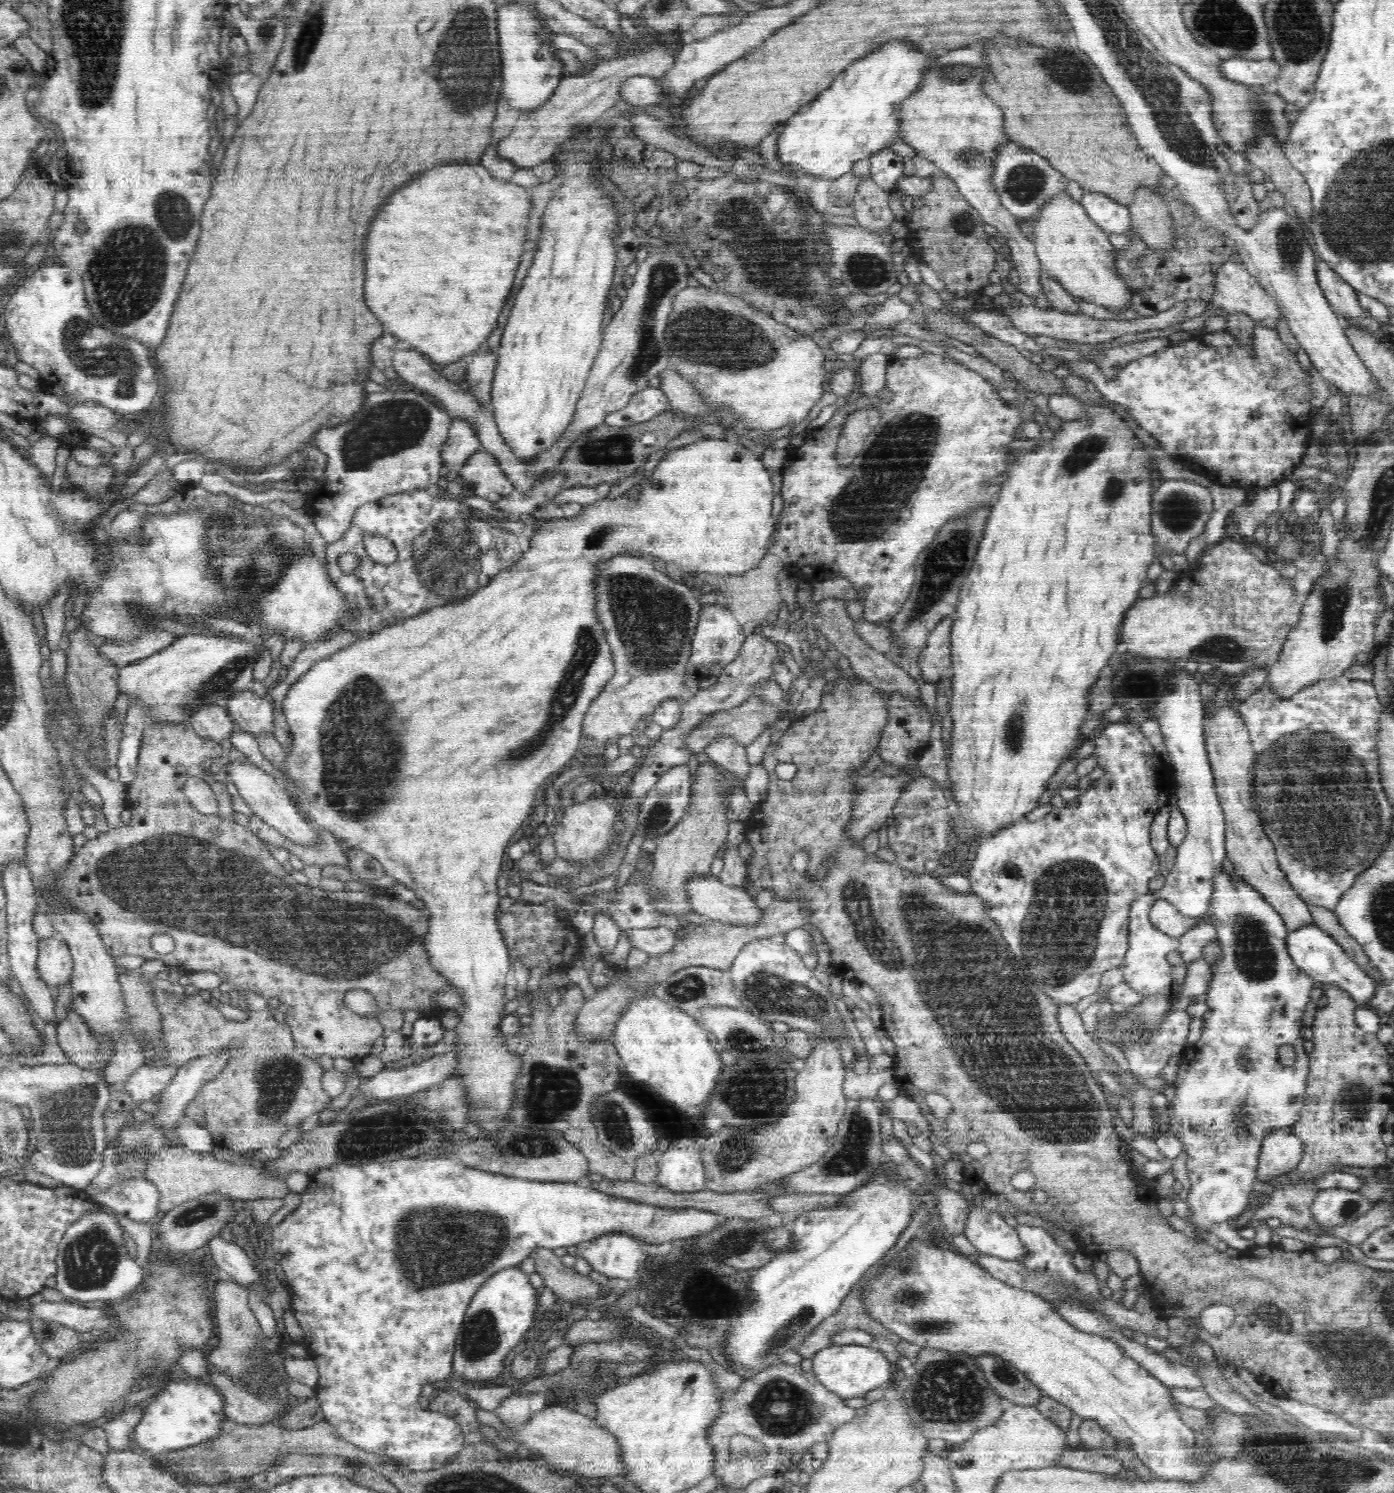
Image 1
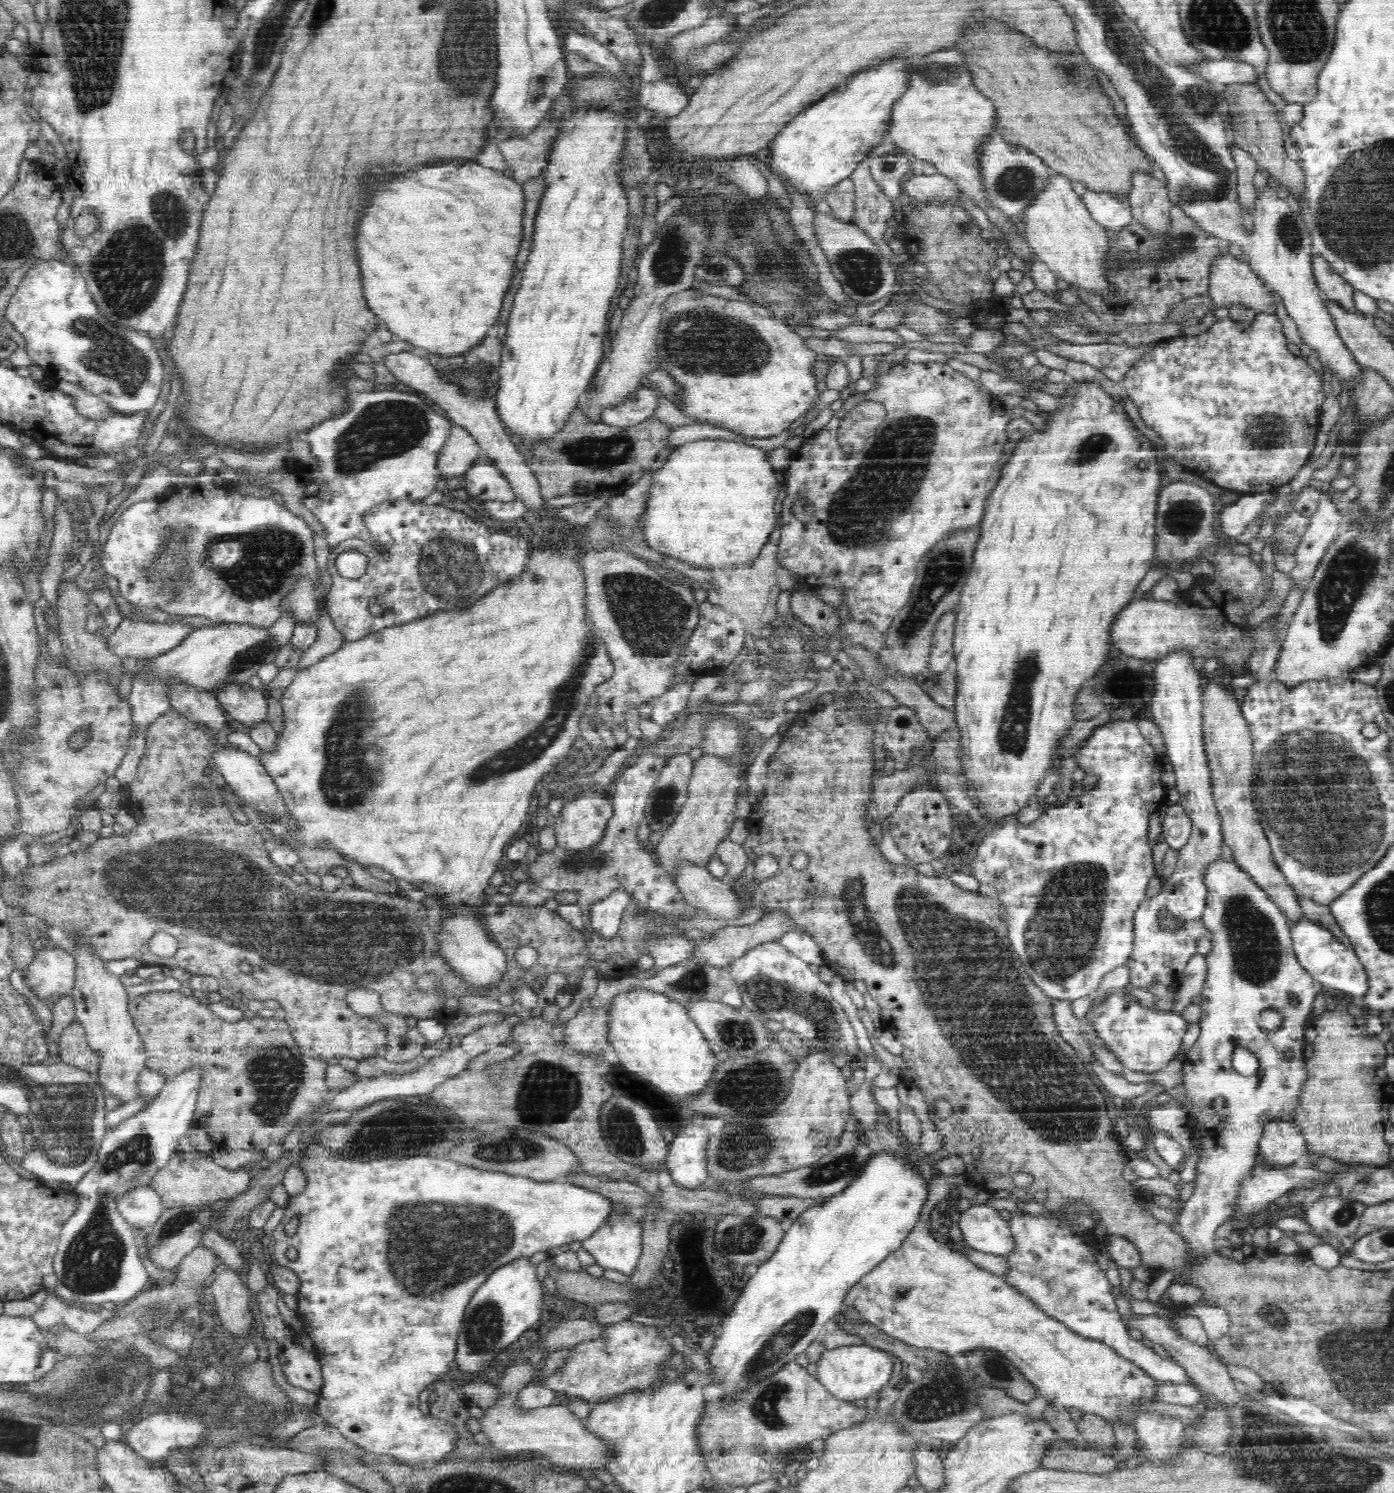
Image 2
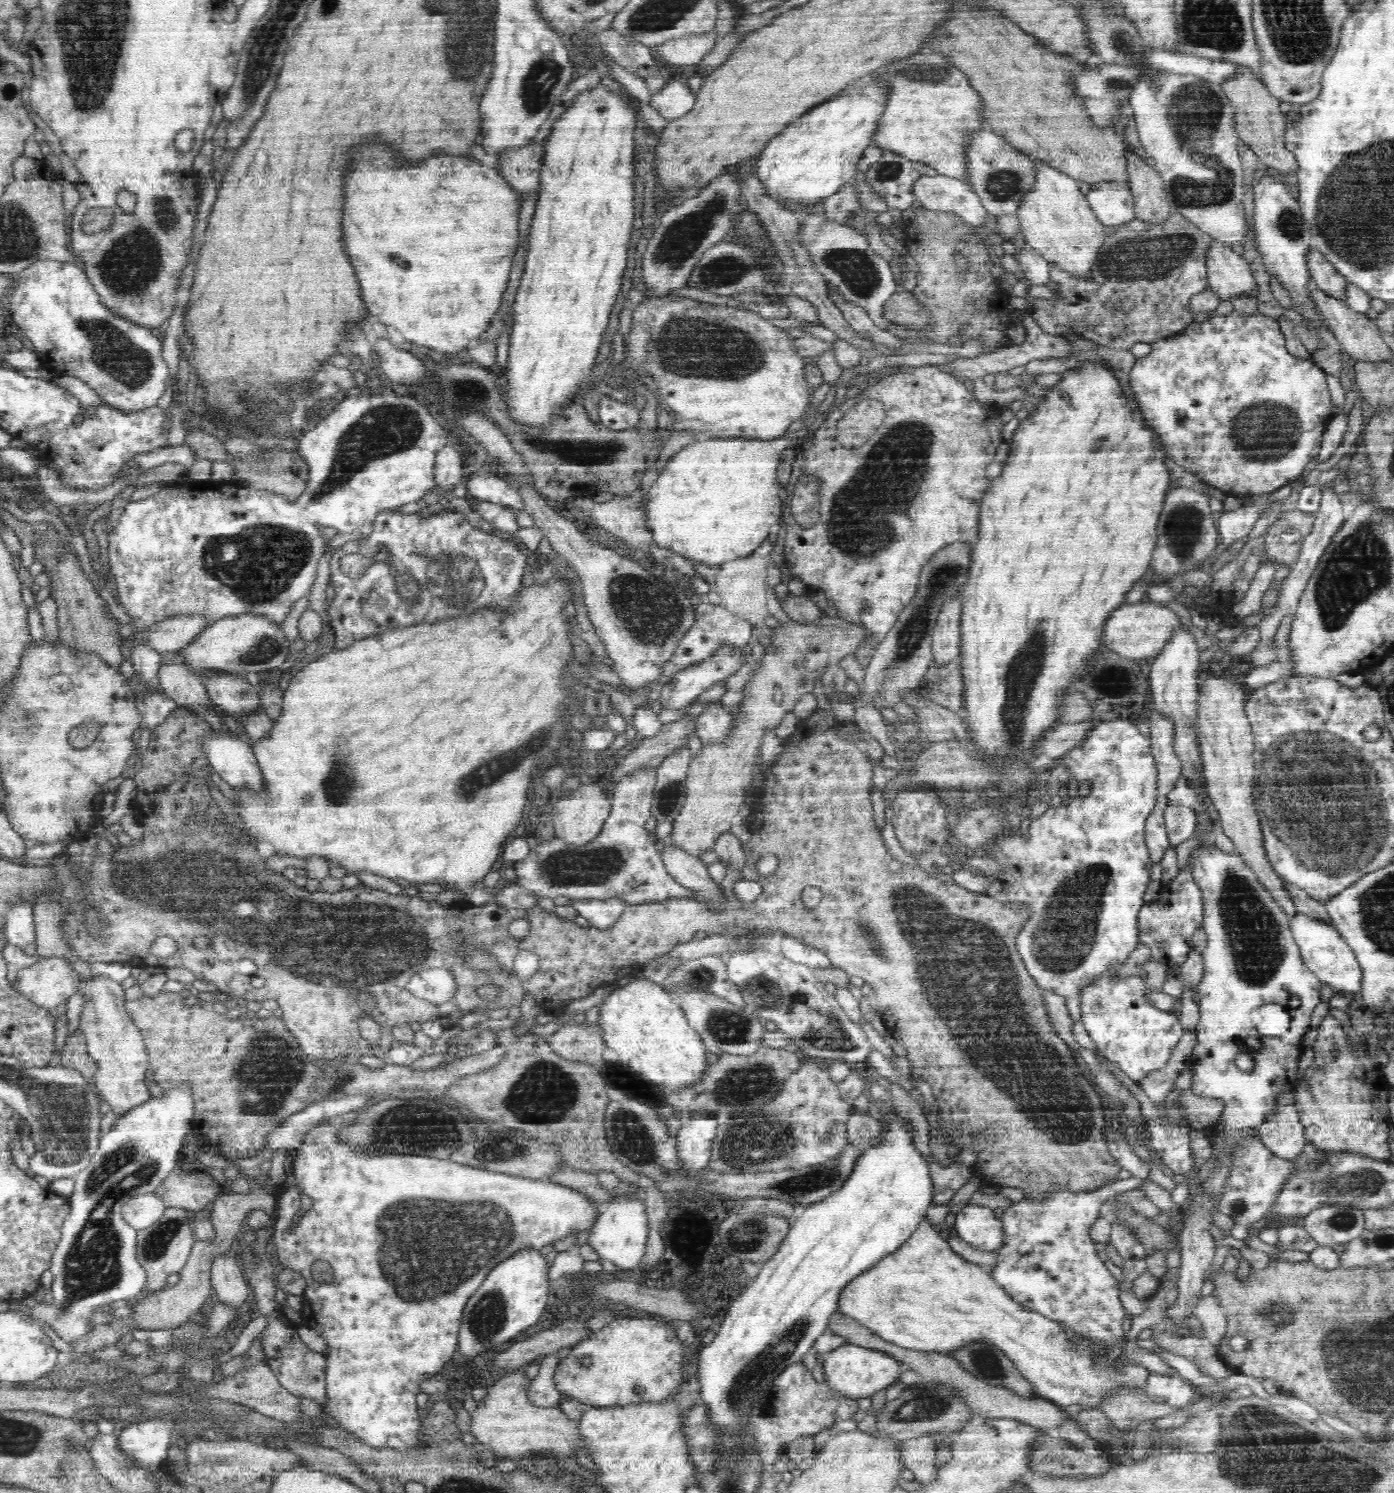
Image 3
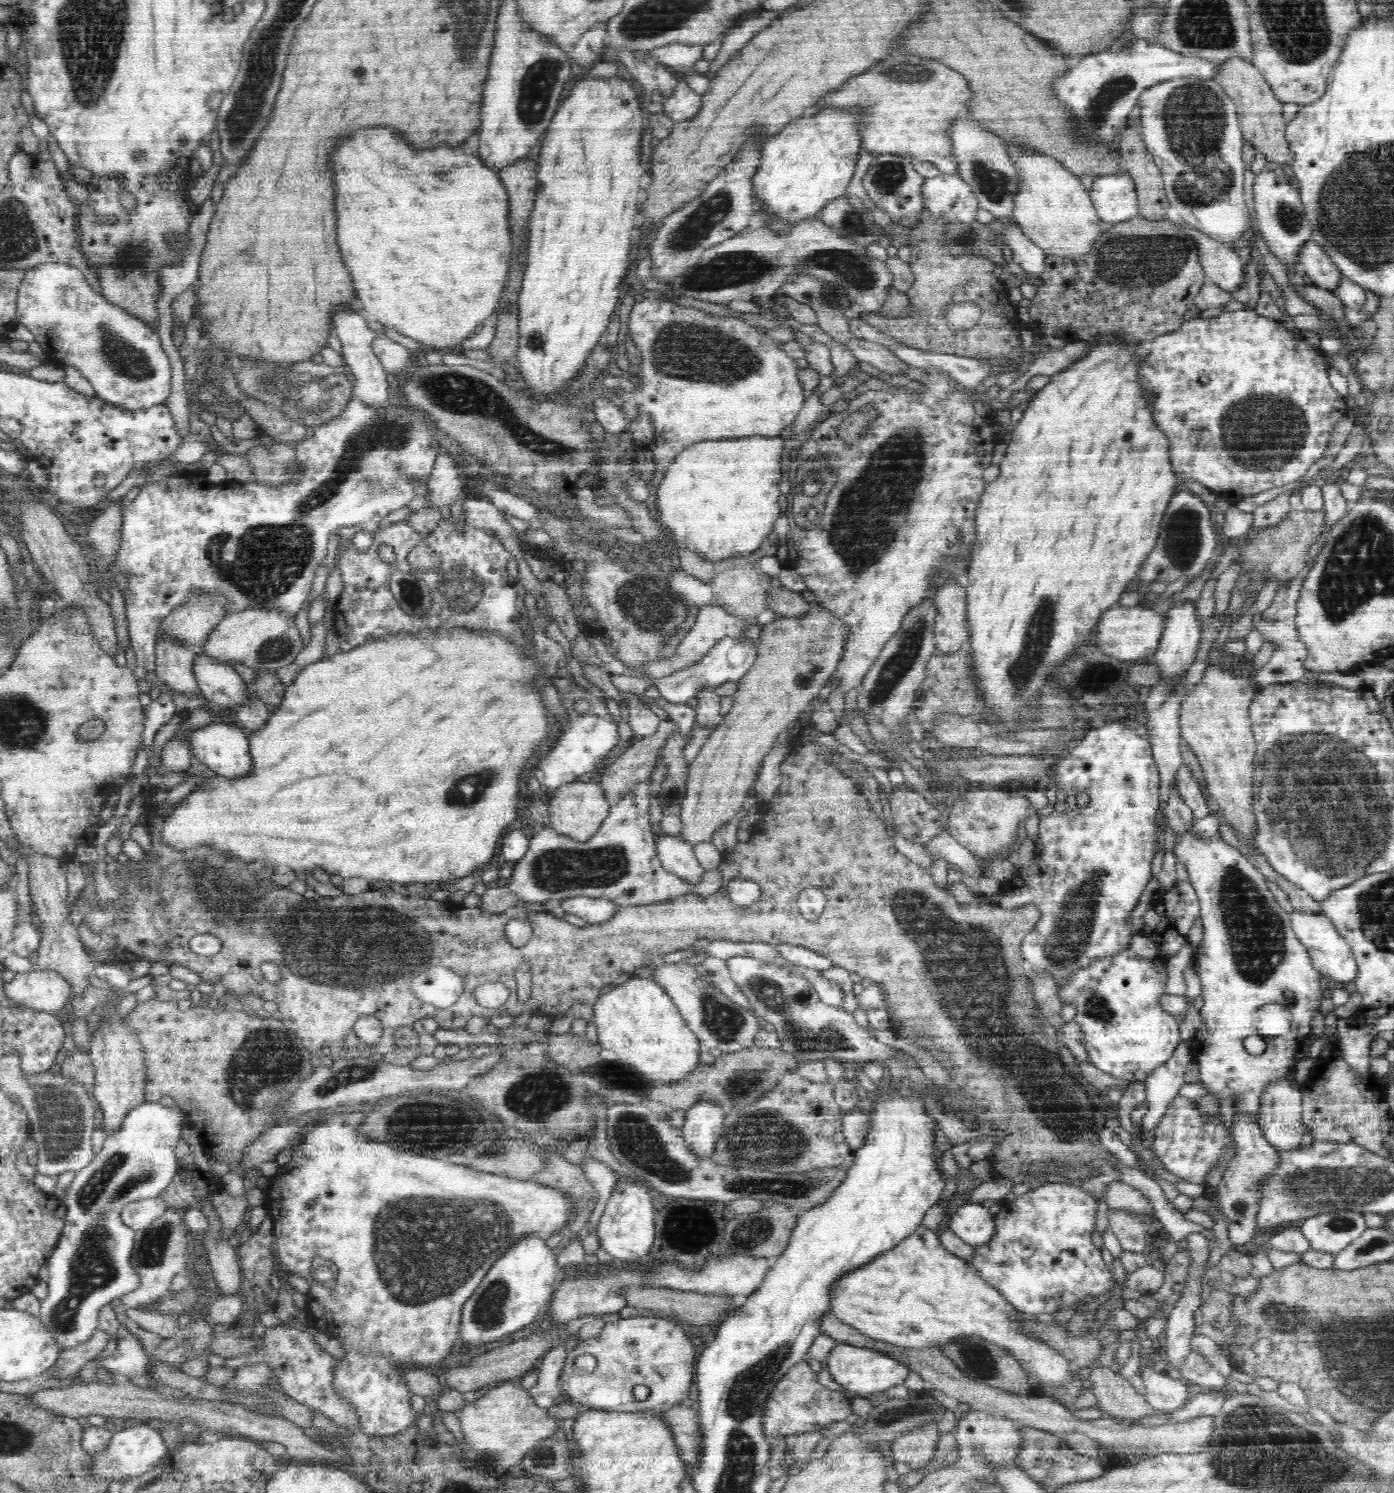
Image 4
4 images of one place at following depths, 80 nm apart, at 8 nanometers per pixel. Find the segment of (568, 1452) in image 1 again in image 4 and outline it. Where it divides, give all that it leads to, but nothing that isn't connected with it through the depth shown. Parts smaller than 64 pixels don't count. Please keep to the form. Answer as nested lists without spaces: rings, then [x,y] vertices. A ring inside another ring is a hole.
[[[507,1380],[498,1383],[498,1388],[494,1390],[488,1389],[483,1397],[477,1398],[472,1404],[465,1403],[455,1414],[464,1434],[464,1448],[487,1452],[489,1465],[500,1465],[504,1470],[518,1465],[530,1449],[555,1437],[562,1429],[561,1418],[550,1417],[547,1409],[536,1406],[529,1392],[524,1392],[516,1382]]]

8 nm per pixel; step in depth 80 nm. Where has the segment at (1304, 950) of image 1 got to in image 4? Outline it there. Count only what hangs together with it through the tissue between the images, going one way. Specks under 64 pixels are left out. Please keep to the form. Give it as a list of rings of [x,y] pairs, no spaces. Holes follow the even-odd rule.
[[[1294,910],[1289,913],[1289,917],[1296,937],[1308,951],[1308,956],[1312,959],[1312,965],[1320,971],[1322,976],[1338,981],[1340,986],[1344,982],[1355,980],[1358,970],[1355,956],[1346,939],[1336,930],[1333,922],[1326,915]]]

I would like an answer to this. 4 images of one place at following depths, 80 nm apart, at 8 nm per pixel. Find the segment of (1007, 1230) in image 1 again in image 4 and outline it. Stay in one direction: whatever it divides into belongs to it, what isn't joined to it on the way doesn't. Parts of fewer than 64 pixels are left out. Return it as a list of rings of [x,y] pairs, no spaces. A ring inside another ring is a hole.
[[[966,1203],[951,1214],[948,1228],[956,1233],[964,1242],[977,1247],[990,1244],[995,1236],[993,1215],[981,1203]]]

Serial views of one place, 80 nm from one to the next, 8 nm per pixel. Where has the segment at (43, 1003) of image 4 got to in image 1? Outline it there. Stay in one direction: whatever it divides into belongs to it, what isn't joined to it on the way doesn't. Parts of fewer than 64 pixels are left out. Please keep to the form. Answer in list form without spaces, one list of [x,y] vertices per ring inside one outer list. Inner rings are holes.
[[[54,935],[39,940],[36,970],[40,980],[56,989],[71,981],[73,958],[65,941],[58,941]]]

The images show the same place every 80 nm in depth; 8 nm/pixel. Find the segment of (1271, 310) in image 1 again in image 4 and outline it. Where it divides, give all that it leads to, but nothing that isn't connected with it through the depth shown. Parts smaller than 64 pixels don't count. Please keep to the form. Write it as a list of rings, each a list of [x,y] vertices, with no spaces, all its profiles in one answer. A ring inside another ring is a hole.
[[[1185,222],[1178,223],[1185,227],[1198,243],[1199,261],[1208,282],[1220,285],[1220,288],[1228,292],[1236,290],[1244,280],[1244,256],[1239,256],[1230,244],[1220,242],[1198,229],[1189,230]]]

